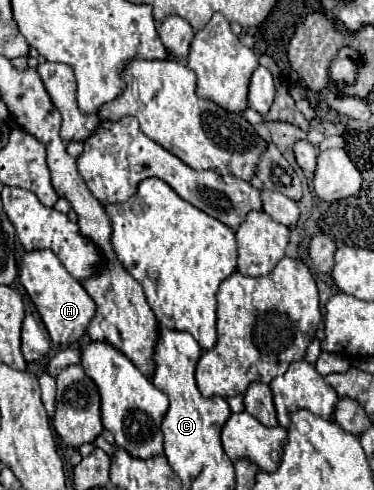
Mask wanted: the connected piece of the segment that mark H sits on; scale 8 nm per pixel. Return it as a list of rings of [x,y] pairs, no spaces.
[[[52,250],[26,252],[20,266],[20,282],[30,294],[32,302],[36,304],[36,310],[42,316],[42,322],[52,342],[60,344],[62,348],[76,346],[86,334],[86,328],[96,314],[96,304],[82,288],[82,284],[68,274],[68,270],[62,266],[56,254]]]

